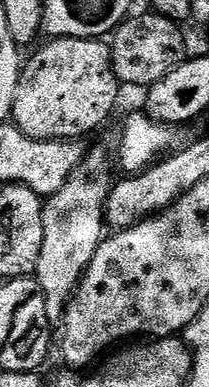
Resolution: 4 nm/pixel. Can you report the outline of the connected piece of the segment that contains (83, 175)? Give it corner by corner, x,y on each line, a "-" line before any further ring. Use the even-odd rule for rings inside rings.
91,148
82,159
82,166
56,191
56,195
45,198
44,211
44,247
40,247
40,263
37,278
44,291
46,310
51,322
63,320
70,298
82,282
86,268
92,263
99,243
104,240
106,224
106,200
110,198
112,188
109,171
112,161
98,149

